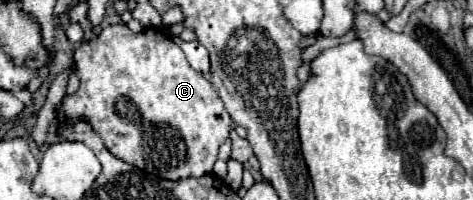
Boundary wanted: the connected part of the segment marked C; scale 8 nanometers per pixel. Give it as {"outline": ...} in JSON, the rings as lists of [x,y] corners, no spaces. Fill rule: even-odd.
{"outline":[[[109,25],[105,27],[99,35],[87,39],[87,41],[81,41],[81,45],[75,49],[75,67],[77,67],[77,75],[81,79],[81,85],[79,89],[73,93],[73,95],[67,95],[61,103],[61,113],[75,121],[79,117],[85,117],[91,127],[99,133],[99,137],[103,139],[105,147],[121,161],[125,163],[131,163],[147,173],[155,173],[163,179],[171,179],[171,181],[177,181],[177,179],[187,179],[187,177],[203,177],[203,175],[211,175],[213,173],[213,163],[217,161],[217,151],[219,147],[229,139],[229,127],[231,127],[231,117],[229,113],[225,111],[223,107],[223,101],[221,97],[217,95],[217,91],[213,89],[213,85],[201,75],[197,73],[185,59],[185,53],[181,51],[181,47],[177,47],[171,37],[163,31],[163,29],[155,29],[155,27],[149,27],[149,29],[143,29],[141,33],[133,33],[127,29],[127,25]]]}

